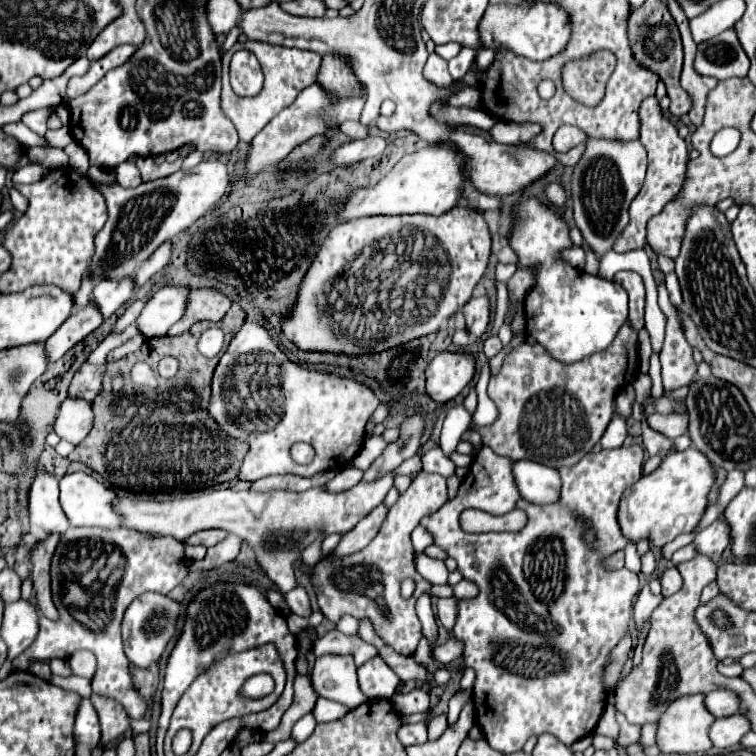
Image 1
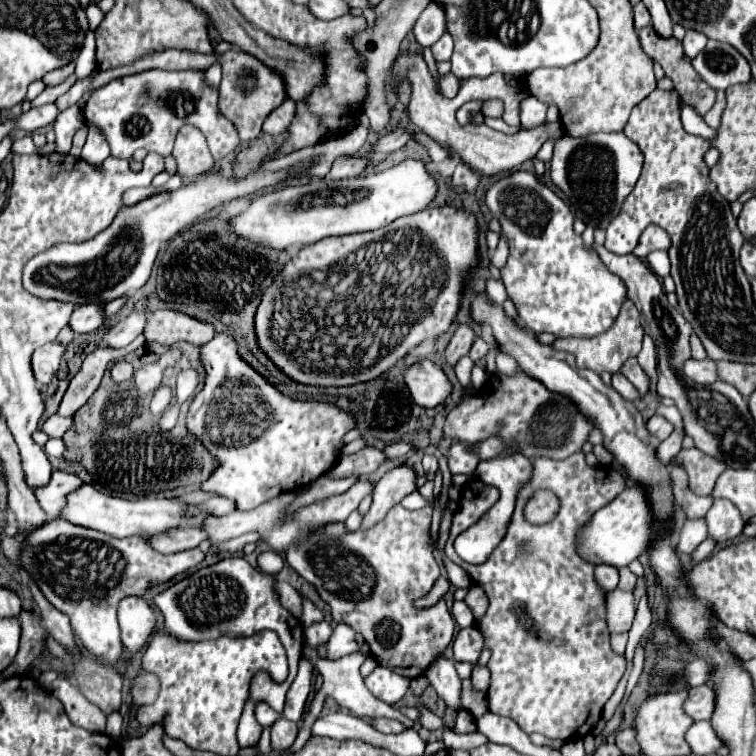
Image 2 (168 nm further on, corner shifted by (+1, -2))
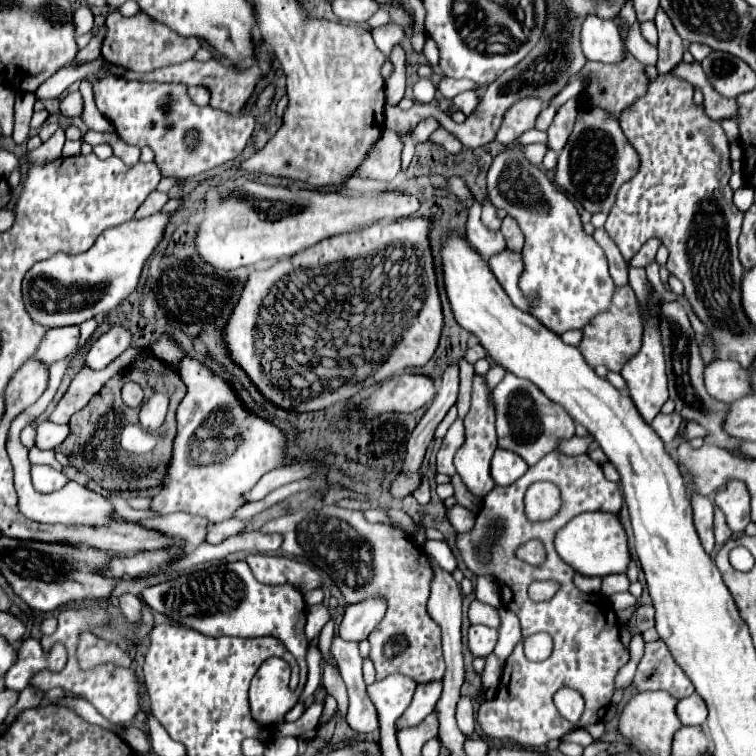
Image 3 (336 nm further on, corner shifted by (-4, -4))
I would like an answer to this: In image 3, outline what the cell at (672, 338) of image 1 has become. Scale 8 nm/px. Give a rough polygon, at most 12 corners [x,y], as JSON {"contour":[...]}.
{"contour":[[727,359],[707,363],[705,387],[719,401],[751,393],[749,373]]}

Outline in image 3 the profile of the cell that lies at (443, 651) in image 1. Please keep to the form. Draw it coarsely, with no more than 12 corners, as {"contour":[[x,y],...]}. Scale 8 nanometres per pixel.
{"contour":[[469,627],[469,651],[487,657],[497,643],[497,629]]}

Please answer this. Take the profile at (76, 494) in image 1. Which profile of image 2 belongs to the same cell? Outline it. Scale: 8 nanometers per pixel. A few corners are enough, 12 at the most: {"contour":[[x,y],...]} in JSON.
{"contour":[[52,471],[50,481],[36,487],[40,507],[58,519],[66,495],[82,481],[66,471]]}

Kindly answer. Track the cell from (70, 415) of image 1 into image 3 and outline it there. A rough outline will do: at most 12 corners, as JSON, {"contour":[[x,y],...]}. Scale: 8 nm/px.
{"contour":[[37,425],[37,447],[55,449],[69,435],[69,425]]}

